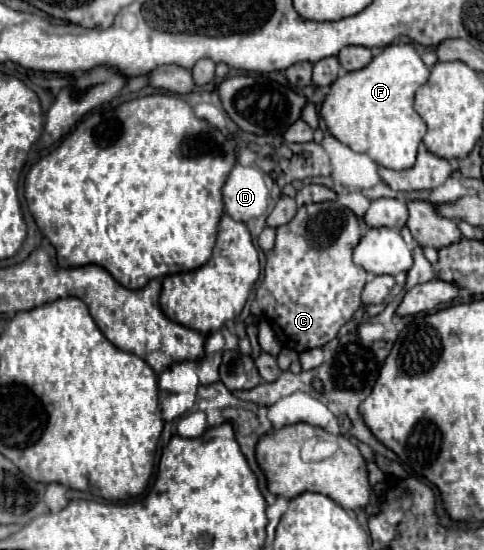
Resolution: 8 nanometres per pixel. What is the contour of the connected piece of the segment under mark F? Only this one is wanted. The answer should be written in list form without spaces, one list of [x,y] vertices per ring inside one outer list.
[[[391,44],[369,66],[345,72],[331,84],[331,92],[321,106],[321,116],[339,142],[369,154],[379,166],[391,170],[413,168],[417,148],[427,132],[425,122],[413,110],[413,96],[427,78],[429,70],[413,44]]]

